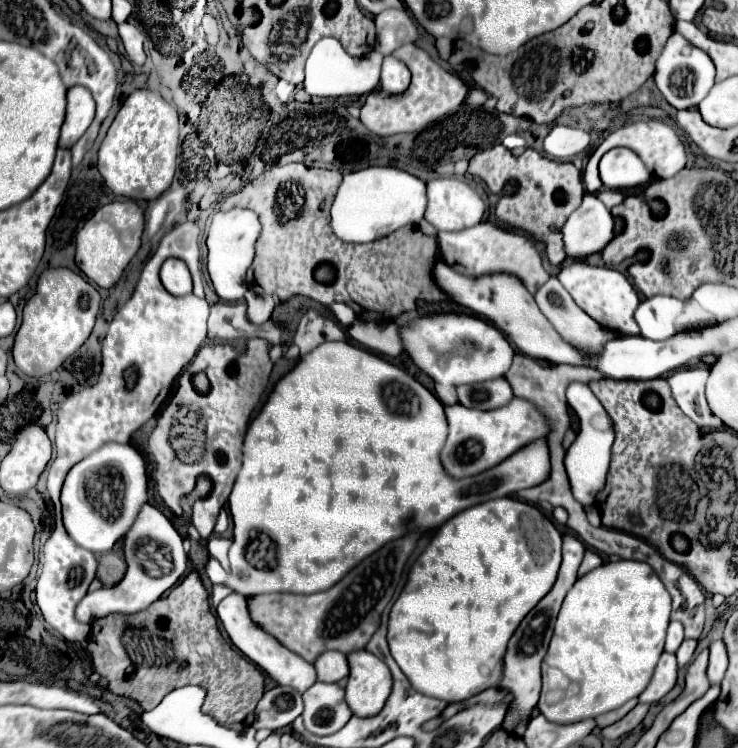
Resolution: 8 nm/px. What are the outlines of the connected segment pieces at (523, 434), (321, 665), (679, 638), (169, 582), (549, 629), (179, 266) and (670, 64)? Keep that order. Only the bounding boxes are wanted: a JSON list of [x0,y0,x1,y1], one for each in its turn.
[[441,398,549,478],[313,650,349,682],[665,622,683,652],[75,504,191,624],[501,534,585,732],[161,258,191,296],[653,32,715,110]]

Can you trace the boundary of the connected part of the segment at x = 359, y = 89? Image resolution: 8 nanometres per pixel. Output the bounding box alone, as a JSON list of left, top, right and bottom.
[305,38,383,98]

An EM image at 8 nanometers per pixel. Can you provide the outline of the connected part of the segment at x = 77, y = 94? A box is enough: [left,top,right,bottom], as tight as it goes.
[59,86,95,148]

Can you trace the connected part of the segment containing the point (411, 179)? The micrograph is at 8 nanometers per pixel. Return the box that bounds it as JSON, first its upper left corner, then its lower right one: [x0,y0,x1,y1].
[333,166,427,242]

